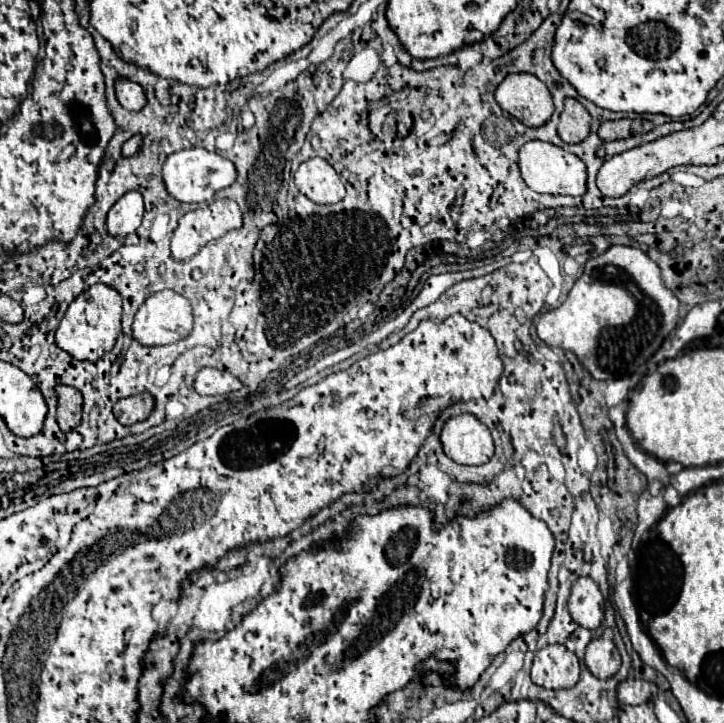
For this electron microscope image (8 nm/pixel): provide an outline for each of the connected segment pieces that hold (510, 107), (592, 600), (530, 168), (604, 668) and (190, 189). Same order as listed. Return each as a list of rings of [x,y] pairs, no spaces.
[[[528,73],[508,75],[496,89],[496,101],[504,113],[522,121],[526,127],[542,127],[554,113],[548,87]]]
[[[578,577],[570,589],[568,611],[572,619],[586,627],[596,629],[604,621],[604,597],[590,577]]]
[[[528,141],[520,149],[520,171],[526,185],[536,193],[572,195],[582,197],[586,193],[586,165],[576,155],[544,141]]]
[[[596,637],[586,647],[584,663],[598,679],[608,679],[620,669],[620,653],[614,641],[606,637]]]
[[[192,147],[192,149],[184,149],[168,155],[168,159],[162,165],[162,179],[164,179],[166,191],[176,201],[204,203],[204,201],[210,201],[216,191],[226,189],[236,181],[236,167],[228,159],[220,157],[218,153],[206,151],[204,147]]]

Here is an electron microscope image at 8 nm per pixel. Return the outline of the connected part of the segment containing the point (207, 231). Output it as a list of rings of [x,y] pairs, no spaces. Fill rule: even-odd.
[[[216,199],[208,207],[194,209],[180,219],[172,235],[170,255],[176,261],[190,259],[206,243],[238,227],[242,227],[242,213],[238,205],[232,199]]]

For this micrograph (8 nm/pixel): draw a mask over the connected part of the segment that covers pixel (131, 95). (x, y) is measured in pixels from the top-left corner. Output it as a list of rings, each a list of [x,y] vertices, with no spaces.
[[[128,79],[116,81],[115,93],[121,106],[128,111],[140,111],[146,105],[146,96],[142,87]]]

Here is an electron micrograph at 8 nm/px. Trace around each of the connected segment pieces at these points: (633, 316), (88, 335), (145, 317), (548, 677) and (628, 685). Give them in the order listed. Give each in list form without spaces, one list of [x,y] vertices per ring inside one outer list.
[[[614,245],[606,253],[586,261],[584,273],[574,283],[566,301],[540,317],[536,333],[546,345],[572,351],[582,363],[582,367],[594,379],[606,381],[614,377],[624,377],[624,373],[632,375],[638,367],[642,367],[660,349],[664,339],[672,333],[676,321],[678,321],[678,299],[662,283],[658,265],[638,247]]]
[[[92,285],[82,295],[78,295],[66,315],[62,317],[58,329],[56,329],[56,345],[70,353],[78,361],[96,361],[106,351],[110,351],[116,343],[120,329],[120,315],[122,315],[122,297],[118,291],[114,291],[108,285]]]
[[[166,289],[150,295],[144,305],[138,309],[134,323],[132,323],[132,335],[140,345],[170,345],[180,339],[184,339],[192,331],[192,307],[186,297]]]
[[[546,645],[534,655],[532,681],[546,689],[574,687],[580,675],[580,663],[564,645]]]
[[[628,677],[624,683],[618,683],[618,687],[616,687],[618,701],[626,703],[626,705],[646,703],[656,695],[656,691],[658,691],[658,687],[654,683],[634,679],[634,677]]]

